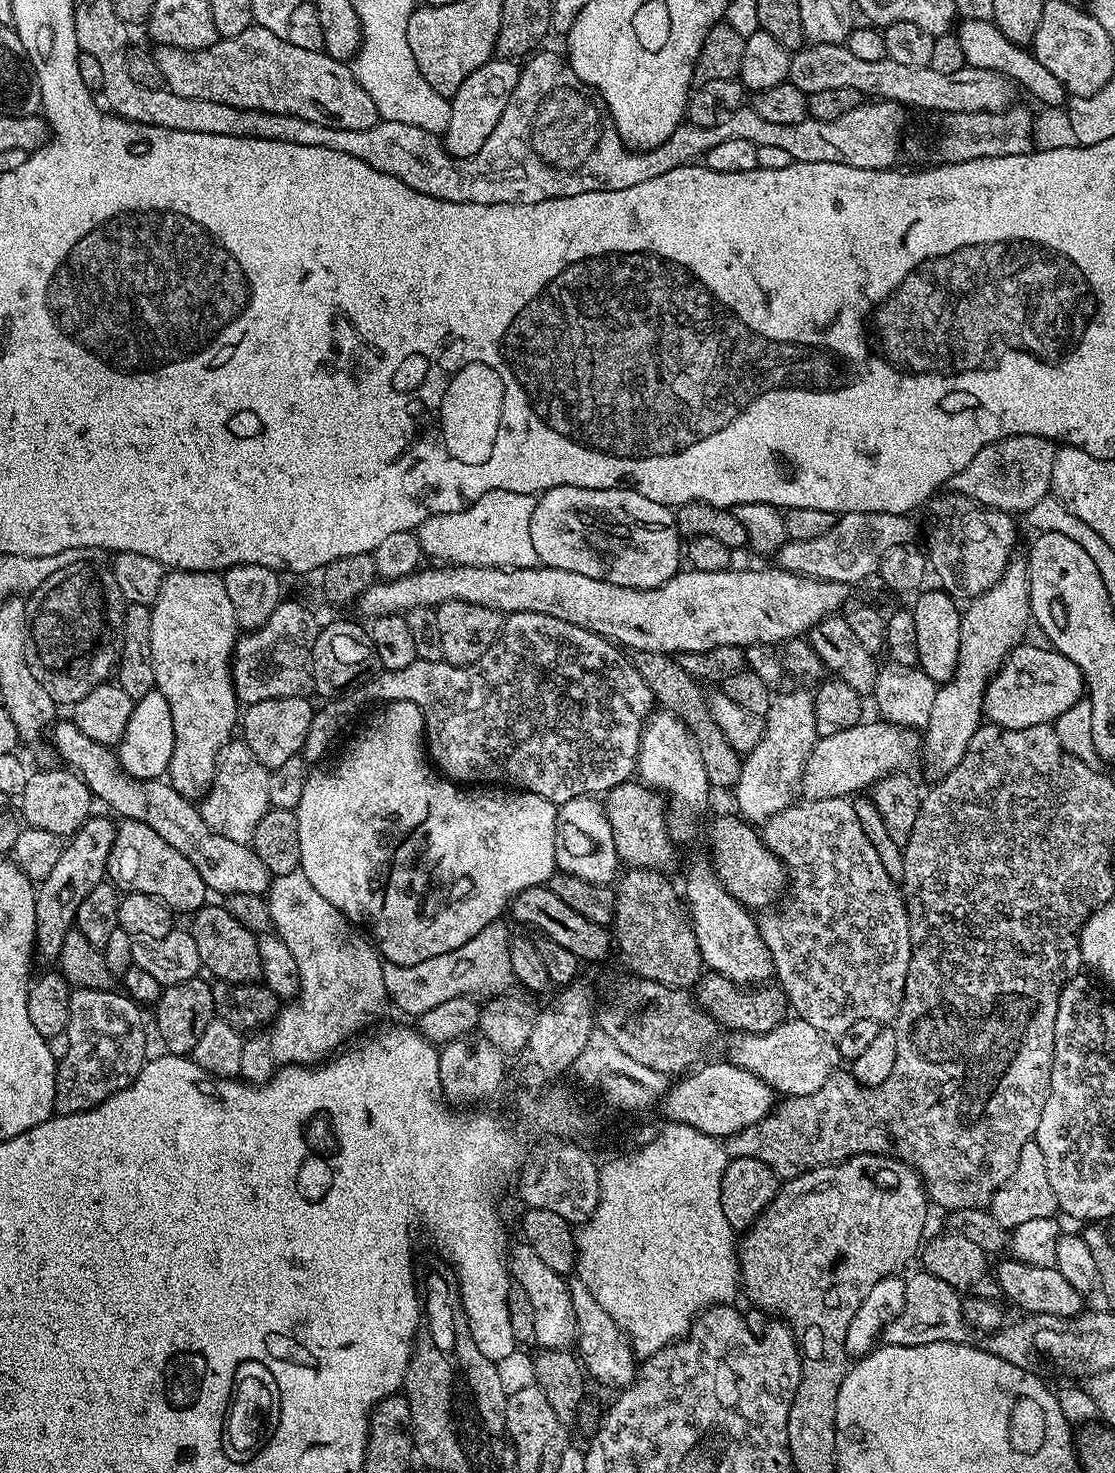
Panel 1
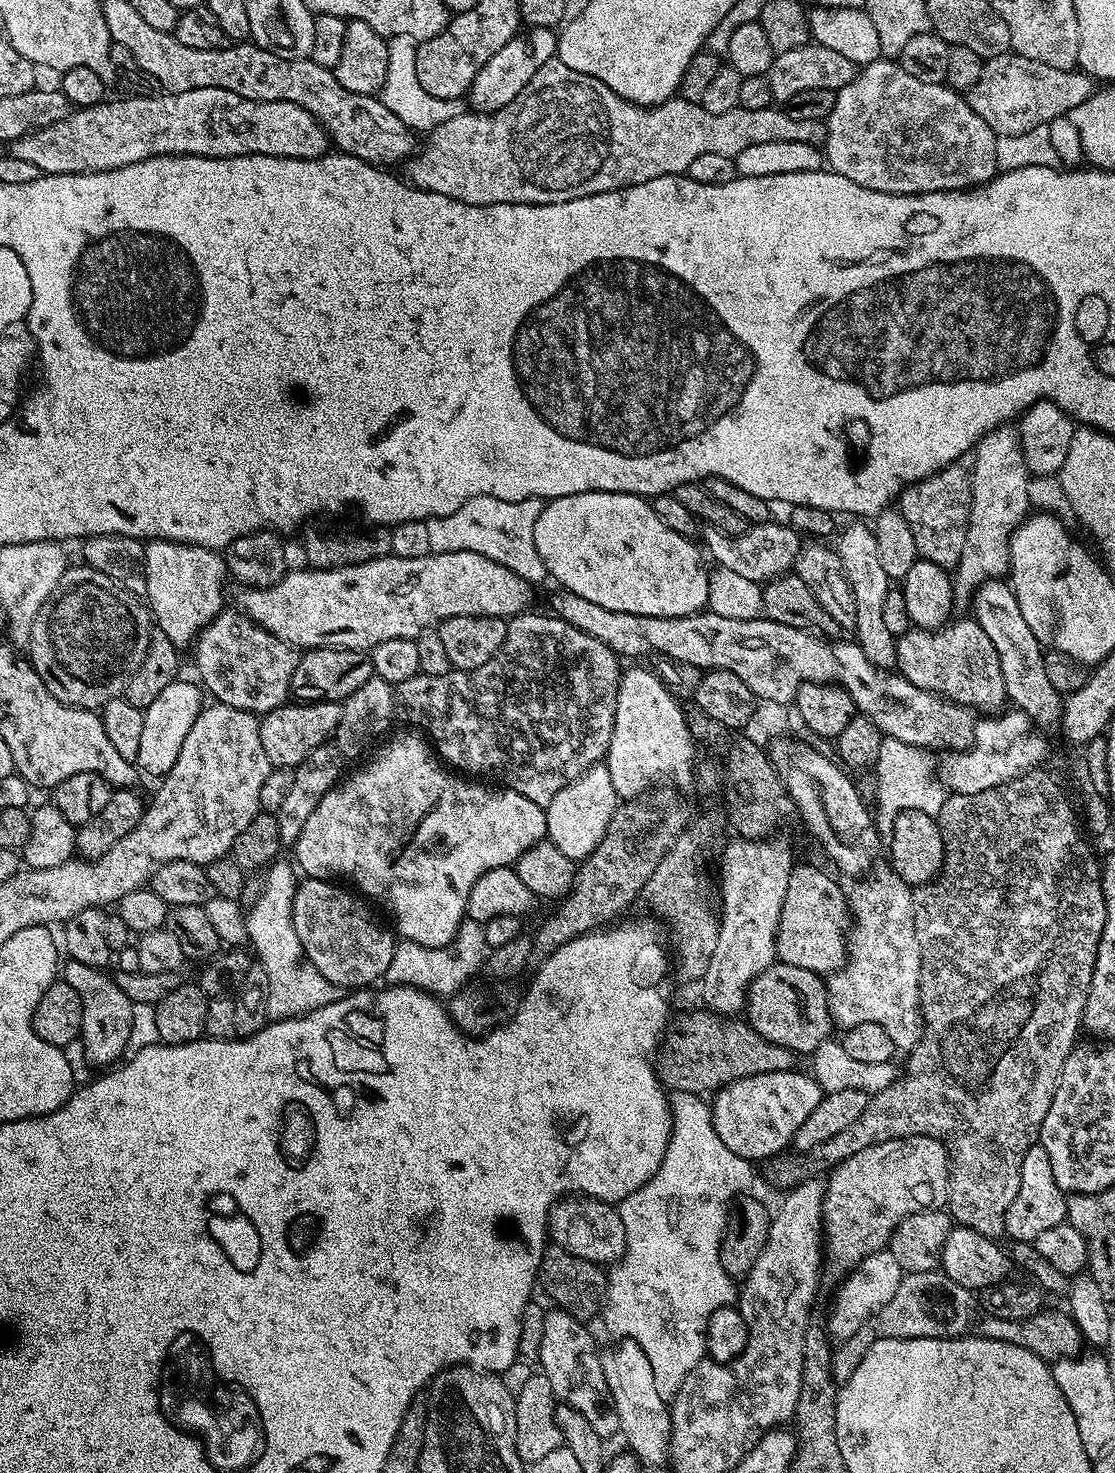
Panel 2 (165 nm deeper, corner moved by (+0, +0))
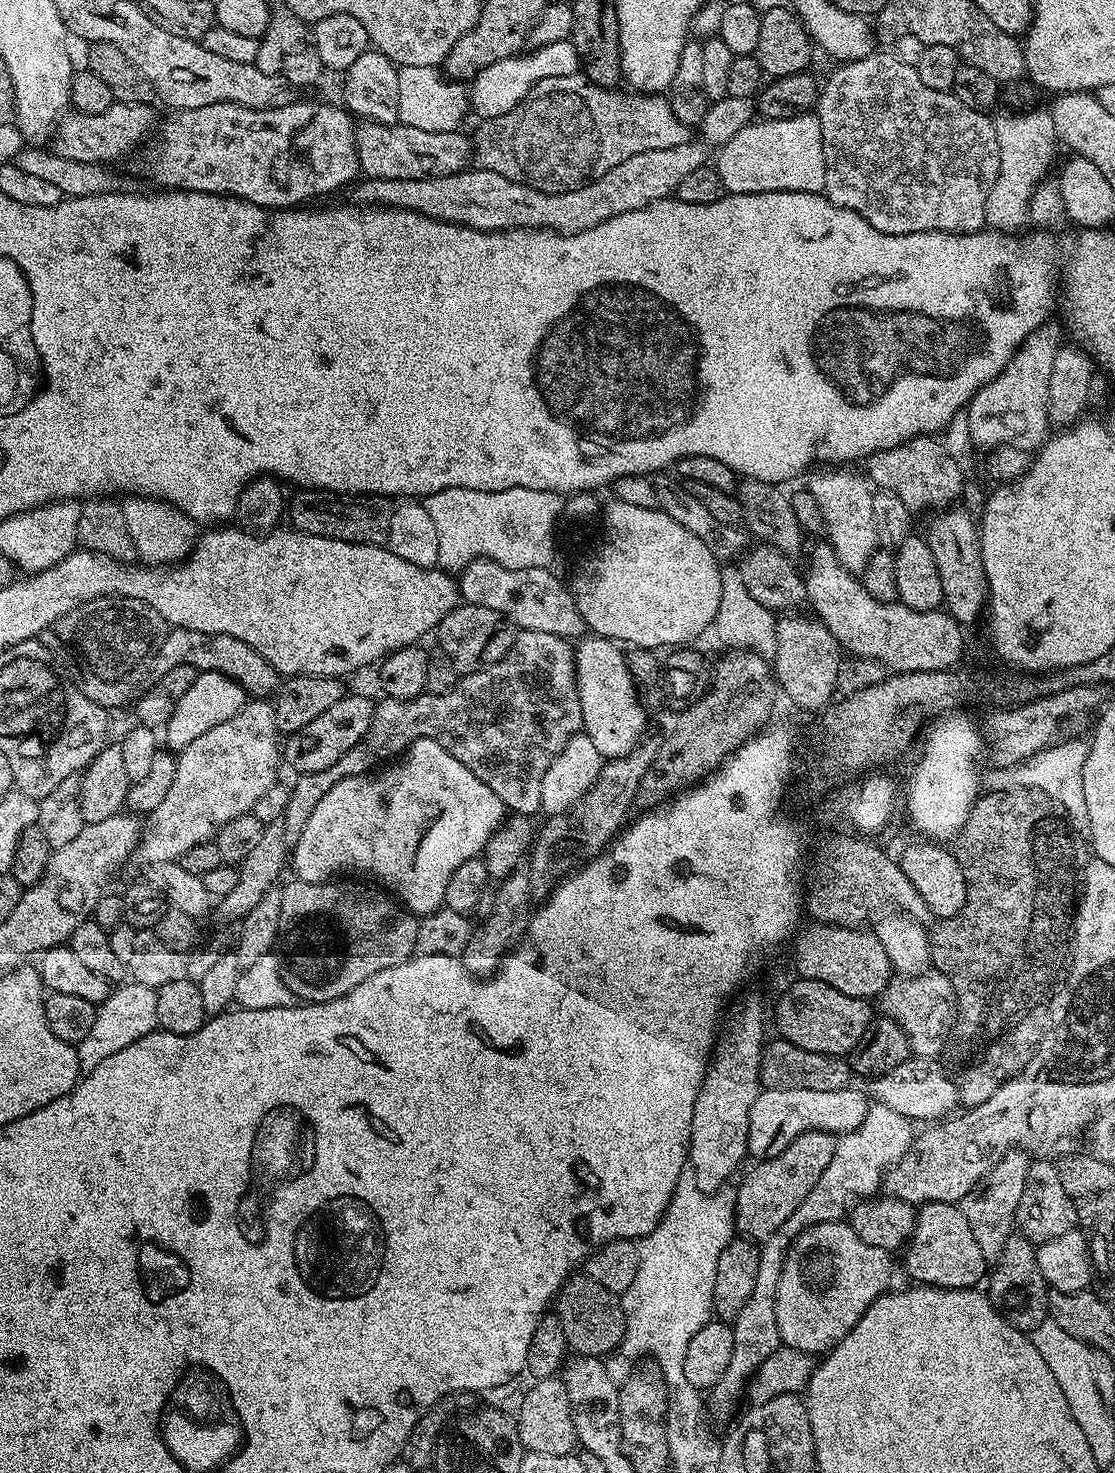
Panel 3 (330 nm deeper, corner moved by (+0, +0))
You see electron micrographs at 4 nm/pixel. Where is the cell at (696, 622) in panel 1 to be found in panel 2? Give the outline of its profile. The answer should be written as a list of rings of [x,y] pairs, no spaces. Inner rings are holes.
[[[458,550],[457,552],[434,552],[431,551],[427,556],[406,558],[389,554],[380,556],[376,560],[370,562],[362,562],[361,564],[351,564],[350,566],[342,566],[341,568],[313,568],[311,566],[303,566],[295,572],[289,570],[284,573],[278,582],[274,582],[274,586],[269,588],[249,588],[245,587],[244,592],[240,592],[236,596],[235,607],[244,615],[248,616],[255,624],[260,624],[266,630],[270,630],[270,634],[274,634],[278,638],[282,638],[282,642],[292,645],[297,650],[307,650],[309,648],[341,648],[342,650],[354,650],[355,652],[368,652],[374,646],[378,646],[378,642],[390,642],[390,638],[406,638],[407,640],[415,640],[417,636],[423,632],[435,629],[446,618],[454,618],[455,616],[503,616],[511,618],[521,615],[532,604],[533,585],[529,584],[526,578],[518,578],[518,574],[514,574],[514,570],[510,570],[506,566],[502,566],[498,562],[494,562],[490,558],[486,558],[482,554],[474,554],[466,550]]]

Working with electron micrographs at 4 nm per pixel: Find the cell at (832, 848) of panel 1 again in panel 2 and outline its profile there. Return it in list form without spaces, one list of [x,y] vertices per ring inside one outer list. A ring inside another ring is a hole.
[[[877,867],[870,878],[860,878],[847,893],[850,913],[850,931],[848,933],[848,954],[843,968],[827,977],[828,1009],[833,1021],[847,1030],[862,1022],[874,1022],[890,1034],[890,1042],[901,1053],[907,1054],[916,1047],[922,1035],[922,1017],[920,1014],[920,951],[914,930],[912,913],[912,888],[891,867]]]

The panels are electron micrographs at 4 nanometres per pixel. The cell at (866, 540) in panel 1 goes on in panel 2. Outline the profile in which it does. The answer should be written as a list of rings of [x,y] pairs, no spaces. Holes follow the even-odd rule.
[[[772,523],[753,524],[737,536],[728,536],[717,528],[705,527],[703,547],[706,552],[708,547],[707,555],[712,555],[716,559],[715,563],[721,568],[735,570],[737,574],[757,582],[774,580],[777,576],[793,571],[796,555],[802,547],[802,537],[787,523]]]

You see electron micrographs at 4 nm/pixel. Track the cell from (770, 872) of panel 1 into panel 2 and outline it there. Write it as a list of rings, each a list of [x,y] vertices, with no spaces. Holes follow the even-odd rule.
[[[797,863],[790,874],[788,893],[782,902],[782,912],[776,931],[776,958],[781,964],[802,966],[802,970],[810,970],[821,974],[831,974],[843,968],[848,954],[848,933],[850,931],[850,913],[845,889],[836,885],[832,876],[827,876],[820,868],[812,864]]]

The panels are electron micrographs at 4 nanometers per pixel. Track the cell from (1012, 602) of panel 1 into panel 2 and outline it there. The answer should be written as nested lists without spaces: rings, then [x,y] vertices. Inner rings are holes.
[[[1001,426],[990,430],[976,443],[971,460],[970,518],[966,542],[962,546],[960,562],[954,569],[952,581],[952,602],[957,609],[969,607],[980,585],[1009,575],[1012,535],[1018,525],[1028,519],[1032,502],[1032,495],[1028,492],[1030,473],[1024,461],[1024,451],[1020,448],[1020,433],[1015,427]]]

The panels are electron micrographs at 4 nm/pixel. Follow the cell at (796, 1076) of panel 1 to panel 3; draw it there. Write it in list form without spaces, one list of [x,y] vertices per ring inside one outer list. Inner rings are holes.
[[[913,1055],[906,1062],[902,1062],[902,1066],[894,1066],[894,1070],[875,1077],[871,1084],[870,1096],[875,1103],[890,1106],[890,1110],[902,1114],[913,1122],[919,1122],[919,1120],[939,1122],[957,1111],[956,1081],[945,1071],[941,1061],[936,1058]]]

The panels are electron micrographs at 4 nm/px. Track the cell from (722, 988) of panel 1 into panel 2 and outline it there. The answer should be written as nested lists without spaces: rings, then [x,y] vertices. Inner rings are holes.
[[[771,964],[748,987],[746,1020],[766,1042],[778,1042],[778,1046],[786,1046],[797,1054],[811,1054],[833,1035],[827,983],[821,973],[802,970],[802,966]]]

